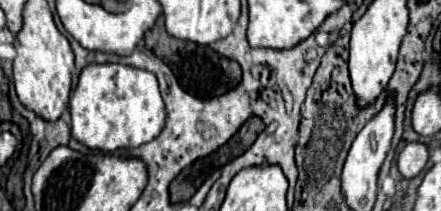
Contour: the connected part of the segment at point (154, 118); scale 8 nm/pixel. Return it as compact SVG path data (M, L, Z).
M116 62L84 66L78 78L78 86L70 94L70 114L72 136L88 148L106 152L134 148L154 140L162 132L166 120L156 76L148 70Z

